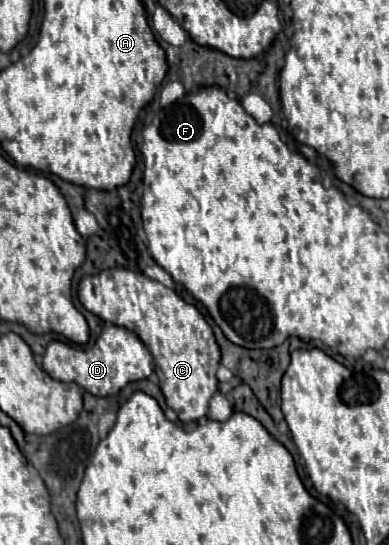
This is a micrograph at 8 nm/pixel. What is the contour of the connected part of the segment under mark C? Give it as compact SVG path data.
M122 267L116 269L106 269L98 275L88 275L82 279L80 289L78 289L78 299L80 303L94 315L98 315L102 321L124 327L140 337L140 341L150 349L154 357L154 371L160 379L160 389L166 397L166 403L170 409L176 411L178 419L184 423L200 421L208 413L208 401L210 397L218 391L218 381L216 381L216 369L220 363L220 349L216 345L214 333L210 325L204 321L202 313L186 303L174 289L152 281L144 277L142 273L134 273Z

